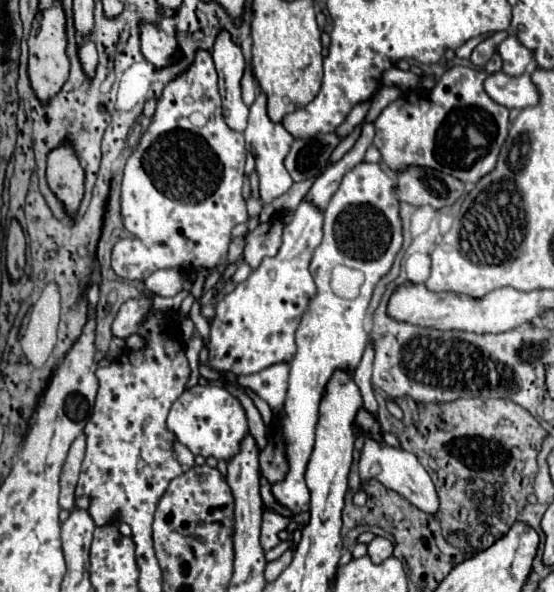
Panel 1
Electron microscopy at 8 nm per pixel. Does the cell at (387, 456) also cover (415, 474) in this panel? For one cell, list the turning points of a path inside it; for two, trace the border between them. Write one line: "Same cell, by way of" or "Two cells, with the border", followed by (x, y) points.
Same cell, by way of (401, 463)

